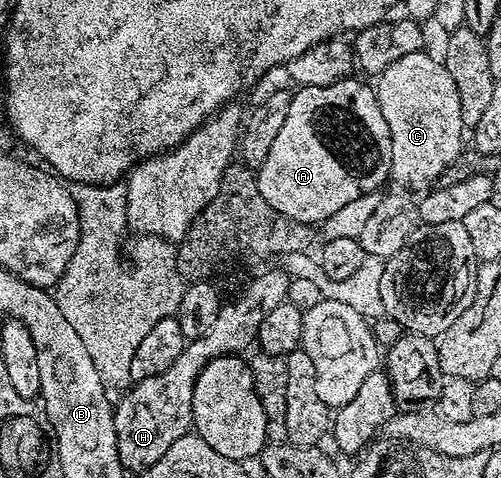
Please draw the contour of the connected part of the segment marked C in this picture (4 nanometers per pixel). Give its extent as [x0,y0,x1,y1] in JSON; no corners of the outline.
[375,50,466,190]

